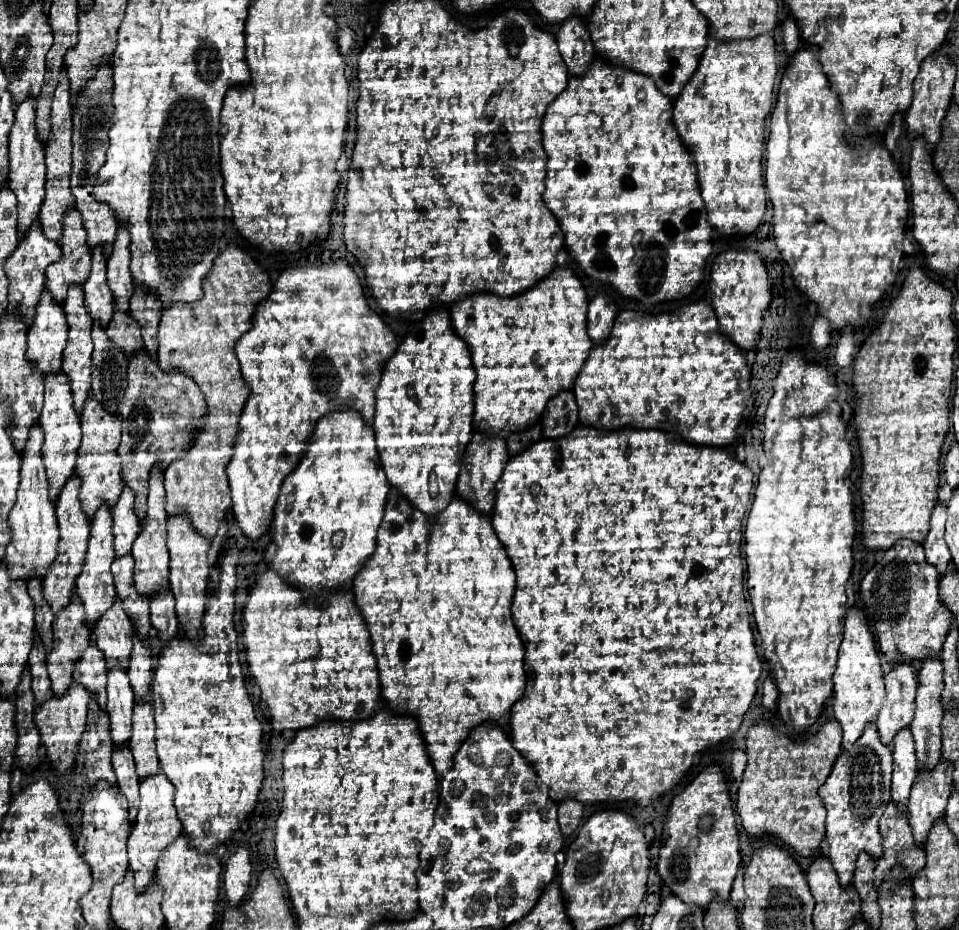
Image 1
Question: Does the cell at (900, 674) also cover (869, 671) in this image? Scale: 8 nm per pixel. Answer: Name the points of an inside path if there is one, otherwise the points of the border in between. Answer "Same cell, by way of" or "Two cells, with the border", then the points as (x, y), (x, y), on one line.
Two cells, with the border (875, 722), (877, 720), (877, 717), (879, 716), (879, 711), (881, 705), (883, 704), (884, 696), (886, 693), (884, 686), (884, 676)

